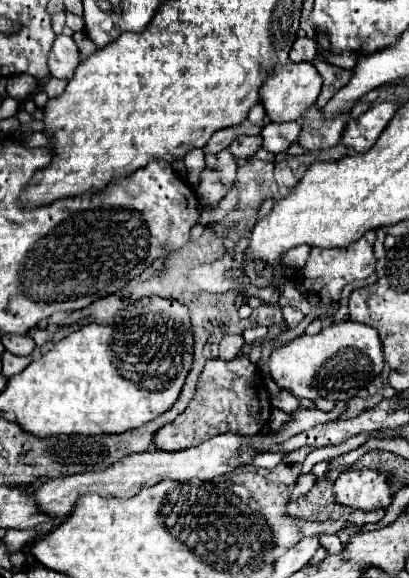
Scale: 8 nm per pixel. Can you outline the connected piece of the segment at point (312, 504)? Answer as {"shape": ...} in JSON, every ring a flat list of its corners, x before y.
{"shape":[[329,470,323,476,319,476,315,486,307,494,303,494,301,498,293,500,287,506,289,516,303,518,303,520,319,520,319,522,335,518,335,520,350,521,358,526,379,522,384,517,383,510,369,512,349,510,349,508,343,508,335,502,333,494,331,494,331,486,339,474,341,474,339,470]]}

